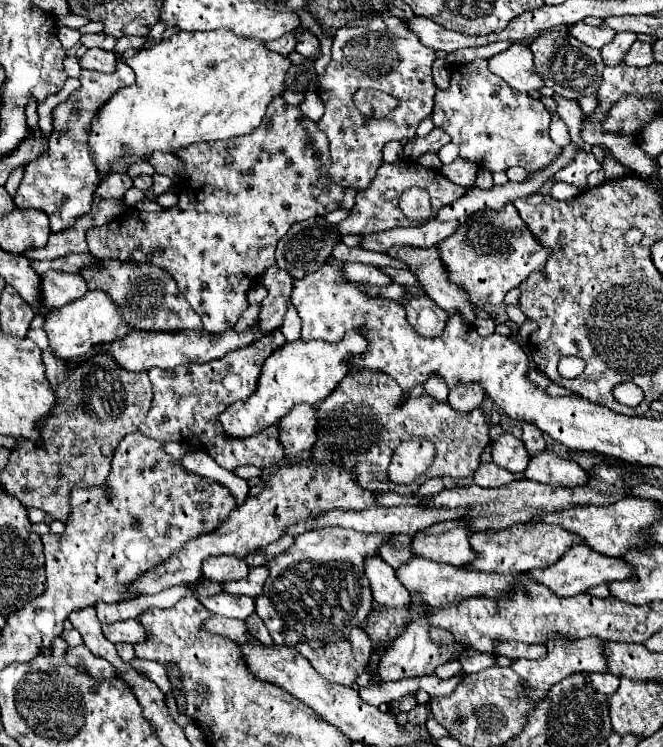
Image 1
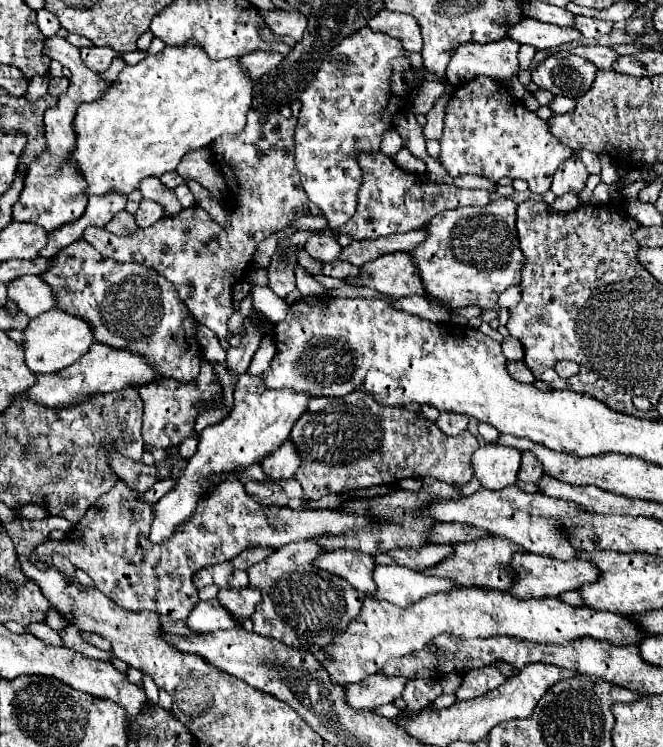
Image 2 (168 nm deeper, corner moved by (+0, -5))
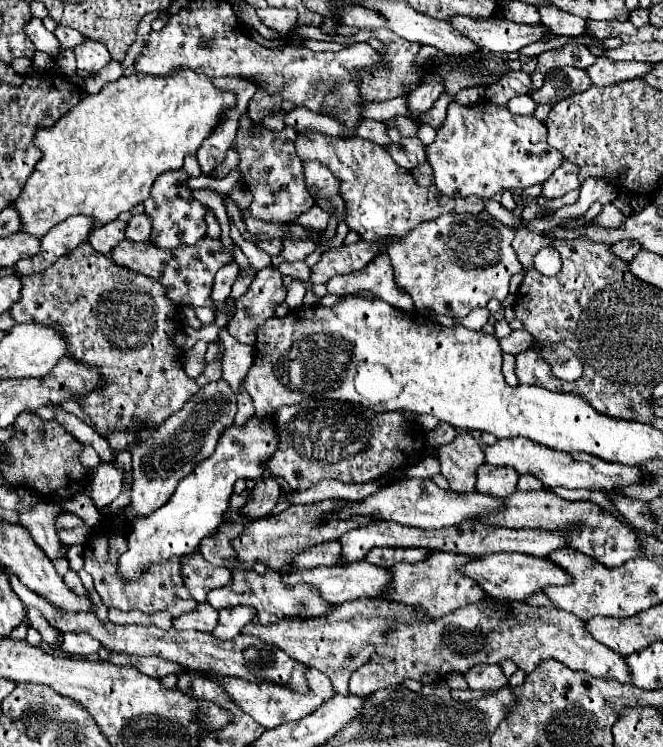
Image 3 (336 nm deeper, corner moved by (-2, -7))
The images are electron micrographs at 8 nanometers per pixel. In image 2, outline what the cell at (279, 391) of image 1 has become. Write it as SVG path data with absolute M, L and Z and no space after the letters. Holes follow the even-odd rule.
M242 373L236 381L234 407L230 415L224 421L210 425L200 433L198 453L188 461L184 475L176 479L176 489L166 493L154 505L154 523L150 531L150 541L154 543L166 541L172 535L172 529L180 525L180 521L192 515L202 493L212 489L210 477L236 473L238 467L260 463L268 453L272 453L272 449L276 449L276 445L284 443L290 437L292 425L298 421L298 417L306 413L310 397L312 395L296 393L294 389L268 389L264 387L262 375Z

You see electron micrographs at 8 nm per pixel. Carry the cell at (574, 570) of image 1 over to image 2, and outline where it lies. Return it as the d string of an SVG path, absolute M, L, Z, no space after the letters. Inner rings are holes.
M516 553L516 557L512 559L512 567L514 569L524 569L524 573L520 573L520 577L512 583L510 593L514 597L522 597L522 599L530 599L530 597L558 597L564 591L574 591L580 589L582 585L594 583L598 581L600 569L592 563L592 561L560 561L554 557L546 557L546 555L536 555L536 553Z

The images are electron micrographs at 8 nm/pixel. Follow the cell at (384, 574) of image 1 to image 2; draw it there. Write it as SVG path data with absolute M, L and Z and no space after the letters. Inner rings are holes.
M348 549L328 551L316 559L316 567L348 579L364 595L376 593L376 583L372 579L376 563L372 557L364 553L356 553Z

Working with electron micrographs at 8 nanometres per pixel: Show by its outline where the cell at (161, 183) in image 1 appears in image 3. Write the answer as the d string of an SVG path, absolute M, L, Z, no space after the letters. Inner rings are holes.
M134 215L130 221L128 221L128 227L126 227L126 239L130 241L148 241L150 237L150 219L146 219L146 215Z

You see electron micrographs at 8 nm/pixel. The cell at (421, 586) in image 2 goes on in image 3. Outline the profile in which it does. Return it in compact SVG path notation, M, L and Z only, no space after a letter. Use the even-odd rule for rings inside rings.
M354 561L354 563L344 563L344 565L334 565L334 567L312 567L312 569L298 569L298 571L286 571L282 573L282 583L286 585L296 585L296 583L306 583L318 589L320 597L328 603L344 603L344 601L354 601L360 597L374 597L380 599L384 587L390 583L390 573L388 569L374 567L370 563Z

